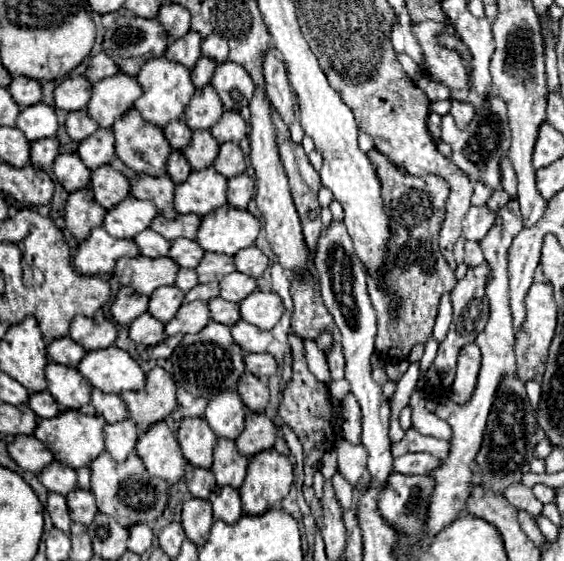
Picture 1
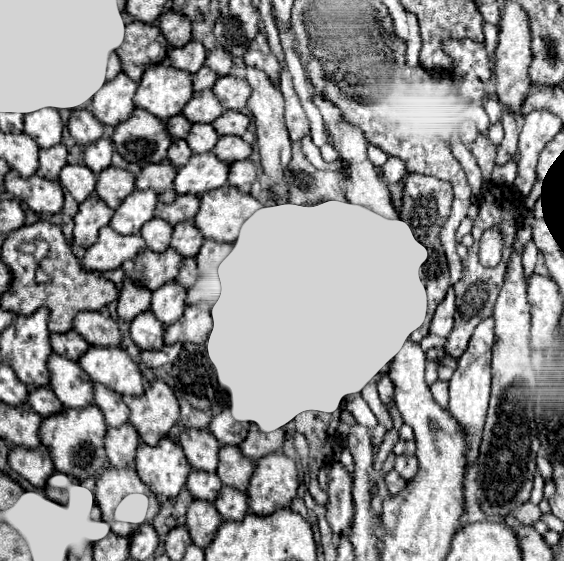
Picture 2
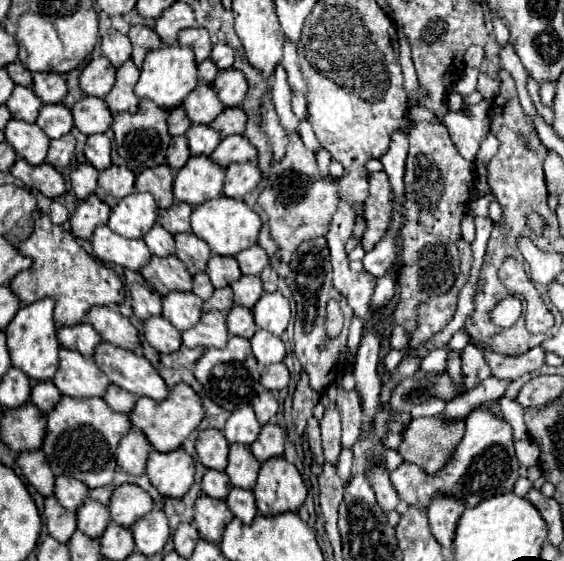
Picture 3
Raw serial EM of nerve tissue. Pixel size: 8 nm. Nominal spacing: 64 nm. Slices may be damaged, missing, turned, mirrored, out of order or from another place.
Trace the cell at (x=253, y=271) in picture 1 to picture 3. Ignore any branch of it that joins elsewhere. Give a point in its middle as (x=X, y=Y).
(x=254, y=260)

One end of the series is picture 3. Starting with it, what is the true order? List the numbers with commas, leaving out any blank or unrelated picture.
3, 2, 1

